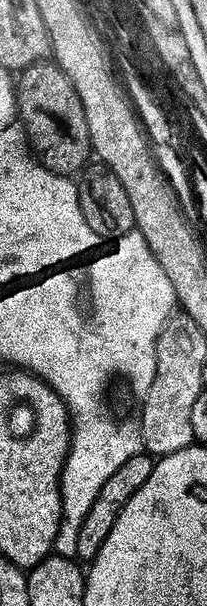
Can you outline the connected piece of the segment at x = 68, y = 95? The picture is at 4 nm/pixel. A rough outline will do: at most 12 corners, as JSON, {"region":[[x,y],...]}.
{"region":[[44,60],[21,70],[21,124],[55,175],[91,164],[72,79]]}

